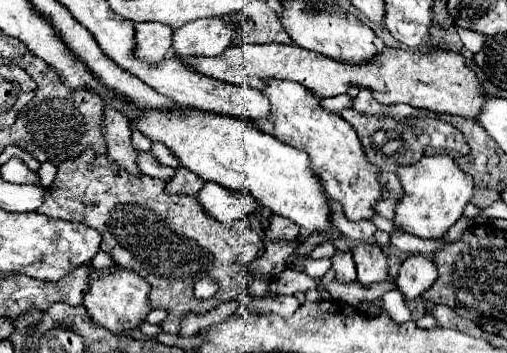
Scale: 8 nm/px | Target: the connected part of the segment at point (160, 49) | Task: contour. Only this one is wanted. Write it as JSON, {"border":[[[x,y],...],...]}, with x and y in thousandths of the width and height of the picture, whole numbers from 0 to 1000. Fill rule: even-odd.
{"border":[[[262,65],[266,133],[262,156],[294,184],[310,184],[337,139],[341,88],[318,65]]]}

